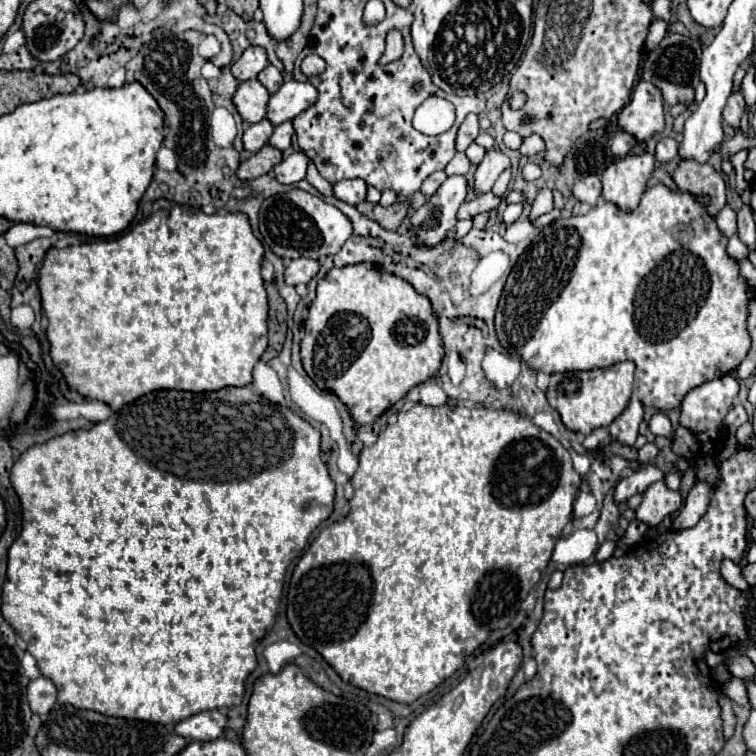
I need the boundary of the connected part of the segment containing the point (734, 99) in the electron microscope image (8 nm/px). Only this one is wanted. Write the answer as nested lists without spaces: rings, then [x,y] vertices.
[[[731,94],[729,100],[727,100],[727,106],[723,110],[723,120],[727,126],[731,128],[739,128],[739,122],[741,122],[741,116],[743,116],[743,108],[745,108],[745,102],[743,102],[743,94]]]

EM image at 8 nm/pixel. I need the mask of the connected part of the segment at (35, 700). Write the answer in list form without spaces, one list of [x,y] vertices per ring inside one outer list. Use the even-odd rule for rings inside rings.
[[[39,676],[39,678],[29,682],[27,700],[29,700],[29,708],[35,714],[45,714],[53,708],[55,700],[57,700],[57,688],[49,678]]]

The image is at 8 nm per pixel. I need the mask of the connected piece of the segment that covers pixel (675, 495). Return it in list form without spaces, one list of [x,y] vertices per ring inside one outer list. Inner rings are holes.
[[[655,482],[643,494],[643,502],[637,508],[637,520],[647,526],[657,526],[665,516],[673,514],[681,506],[679,492],[673,492],[665,482]]]

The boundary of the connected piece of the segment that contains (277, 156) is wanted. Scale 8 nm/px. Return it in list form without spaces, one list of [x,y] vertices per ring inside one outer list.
[[[267,144],[257,154],[249,156],[247,160],[241,160],[235,174],[239,176],[239,180],[253,180],[253,178],[259,178],[259,176],[271,172],[271,168],[281,160],[283,160],[283,152]]]

